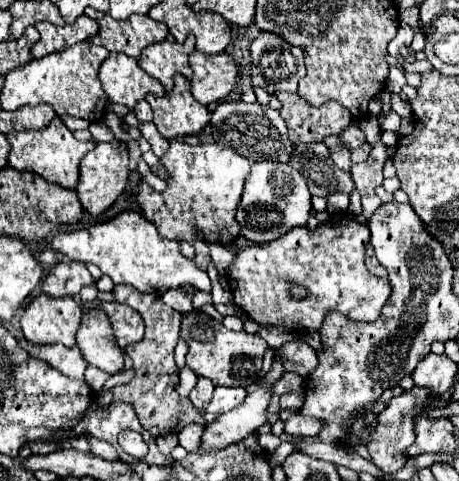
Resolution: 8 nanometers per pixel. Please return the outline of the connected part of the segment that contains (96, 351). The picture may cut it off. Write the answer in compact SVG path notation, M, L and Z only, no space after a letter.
M103 308L83 310L81 326L77 330L77 346L91 366L109 374L117 374L123 368L123 350L115 340L111 318Z

